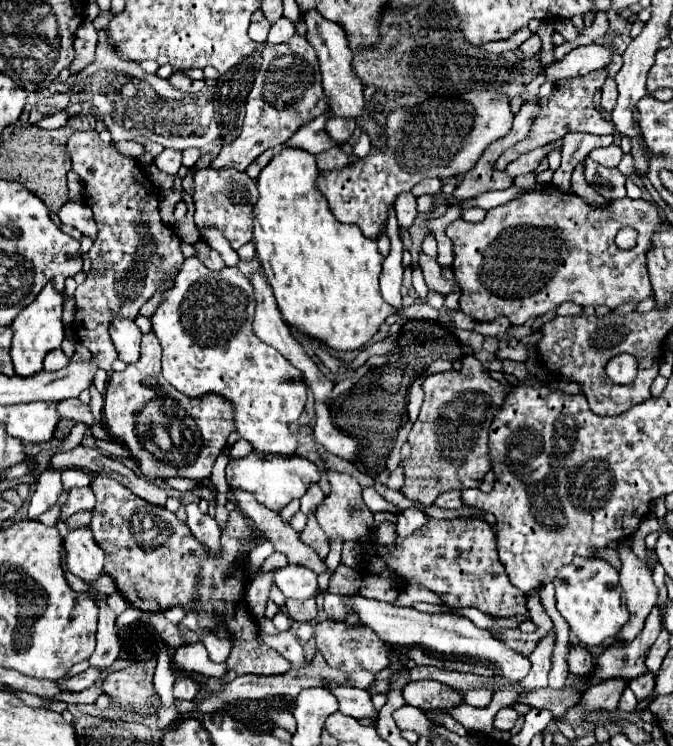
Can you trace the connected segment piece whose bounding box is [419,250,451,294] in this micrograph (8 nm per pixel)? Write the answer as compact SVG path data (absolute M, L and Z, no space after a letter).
M423 250L419 252L419 266L423 270L423 276L425 276L425 282L431 290L437 290L441 294L449 294L451 292L451 284L447 280L443 280L441 276L441 268L437 264L435 258L429 258Z

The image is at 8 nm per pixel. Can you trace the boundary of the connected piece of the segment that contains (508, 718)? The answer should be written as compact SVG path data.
M501 708L497 712L493 724L495 724L497 730L511 730L515 726L517 718L519 718L519 712L517 710L513 710L513 708Z

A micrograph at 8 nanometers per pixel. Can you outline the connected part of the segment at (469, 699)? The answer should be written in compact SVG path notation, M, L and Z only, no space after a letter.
M467 690L467 692L461 692L463 694L463 700L475 708L485 708L489 706L493 698L493 692L491 690Z

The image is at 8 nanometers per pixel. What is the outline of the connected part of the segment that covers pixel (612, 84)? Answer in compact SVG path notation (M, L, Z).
M607 78L601 89L601 107L611 113L617 104L617 85L613 78Z

